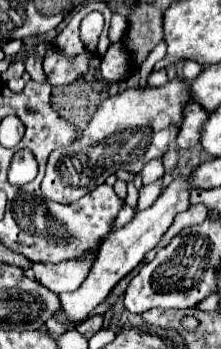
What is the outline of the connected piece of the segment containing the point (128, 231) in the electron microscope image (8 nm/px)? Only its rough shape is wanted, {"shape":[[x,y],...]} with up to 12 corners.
{"shape":[[179,175],[161,197],[111,233],[79,289],[61,293],[75,323],[157,247],[191,179]]}

